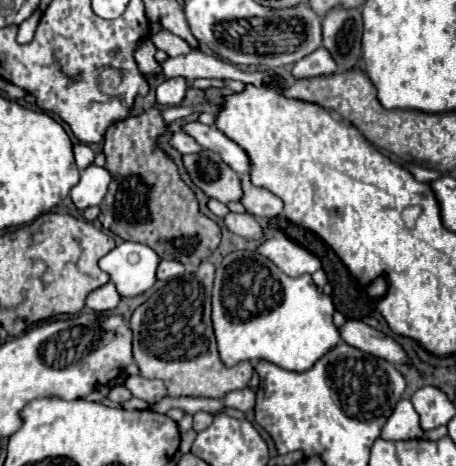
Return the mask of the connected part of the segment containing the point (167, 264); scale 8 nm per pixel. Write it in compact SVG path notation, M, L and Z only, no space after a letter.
M162 260L160 264L158 264L158 280L166 280L166 278L176 278L176 276L180 276L184 272L184 266L180 264L180 262L176 262L176 260Z

